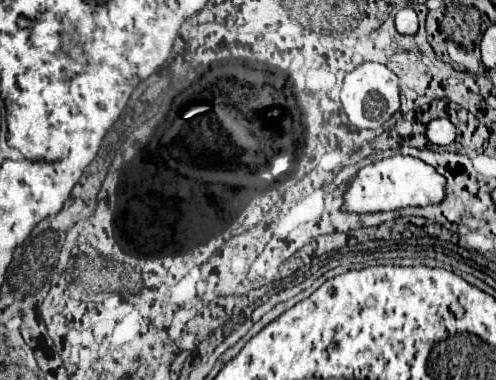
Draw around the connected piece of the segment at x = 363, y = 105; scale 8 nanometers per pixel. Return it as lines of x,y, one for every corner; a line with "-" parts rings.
364,62
362,66
346,74
344,86
342,86
342,106
354,126
380,128
400,108
398,76
392,70
388,70
384,64

